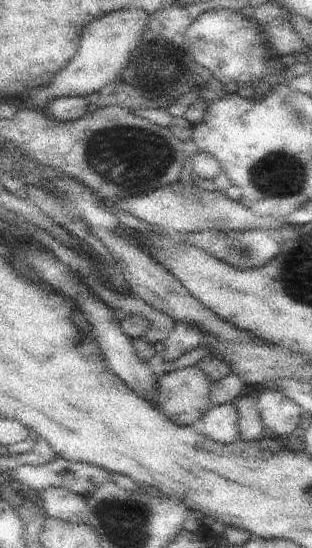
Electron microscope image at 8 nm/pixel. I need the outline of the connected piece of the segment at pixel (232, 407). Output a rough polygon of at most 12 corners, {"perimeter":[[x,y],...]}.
{"perimeter":[[234,402],[212,405],[203,416],[205,435],[228,444],[239,439]]}

